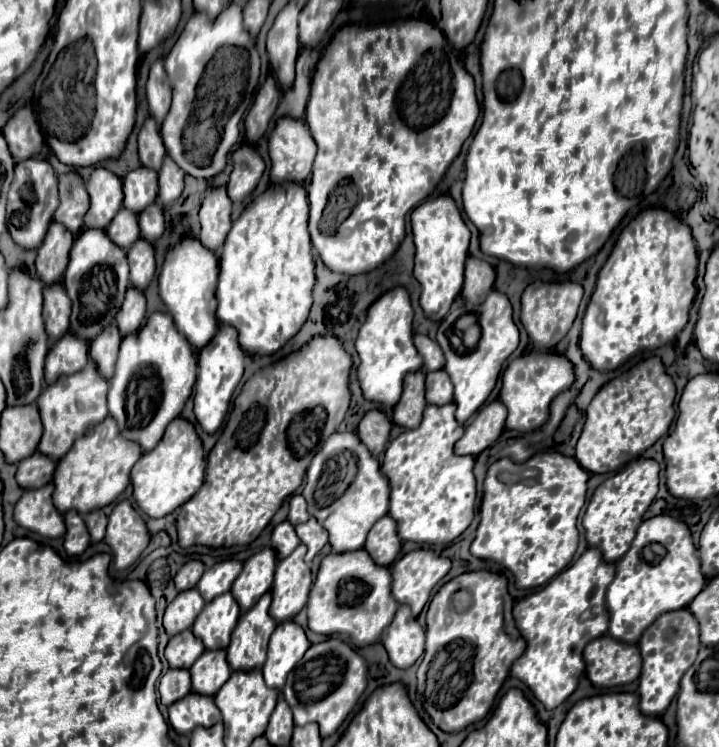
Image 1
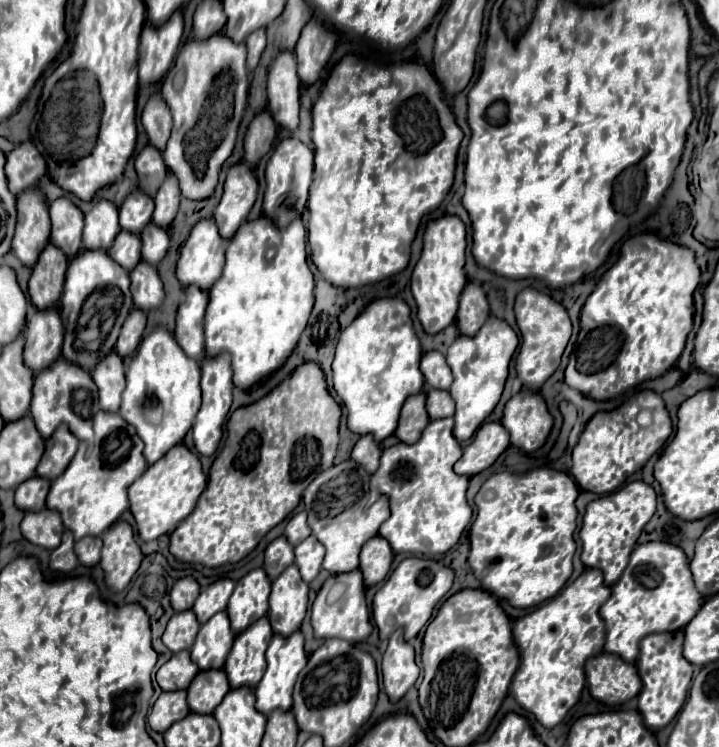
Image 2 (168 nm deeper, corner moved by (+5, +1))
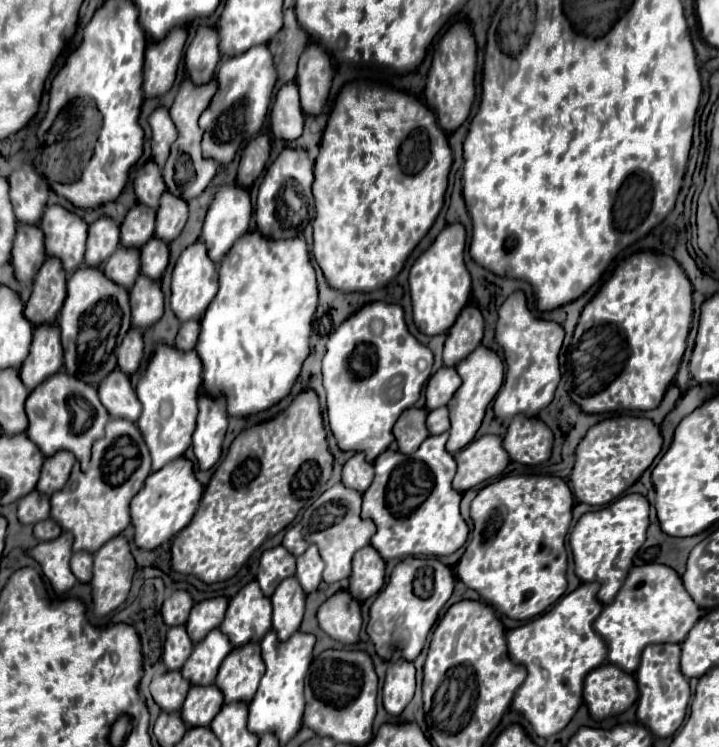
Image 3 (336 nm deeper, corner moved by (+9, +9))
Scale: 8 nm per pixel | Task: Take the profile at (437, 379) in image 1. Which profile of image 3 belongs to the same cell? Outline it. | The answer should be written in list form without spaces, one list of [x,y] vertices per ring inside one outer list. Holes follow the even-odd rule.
[[[447,408],[431,410],[429,416],[427,416],[427,428],[435,436],[449,432],[449,428],[451,428],[451,424],[449,424],[449,410]]]

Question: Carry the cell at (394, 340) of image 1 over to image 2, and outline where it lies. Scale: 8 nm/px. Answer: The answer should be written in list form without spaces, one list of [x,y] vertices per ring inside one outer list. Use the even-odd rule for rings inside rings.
[[[379,298],[353,320],[339,336],[333,360],[333,388],[347,408],[349,430],[373,434],[377,442],[397,428],[399,410],[409,394],[417,394],[425,380],[419,368],[421,346],[413,330],[407,302]]]

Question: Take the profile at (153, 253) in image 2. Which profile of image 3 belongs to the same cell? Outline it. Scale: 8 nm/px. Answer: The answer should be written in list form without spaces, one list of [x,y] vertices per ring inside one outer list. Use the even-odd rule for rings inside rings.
[[[153,238],[149,244],[145,244],[145,248],[141,248],[141,274],[147,276],[153,282],[159,282],[165,268],[169,262],[169,246],[159,240]]]

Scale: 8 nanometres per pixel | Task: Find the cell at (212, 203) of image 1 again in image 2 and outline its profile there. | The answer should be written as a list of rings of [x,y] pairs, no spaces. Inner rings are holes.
[[[213,216],[199,220],[177,262],[177,278],[181,284],[197,284],[199,288],[209,290],[221,274],[225,248],[227,242],[217,232]]]

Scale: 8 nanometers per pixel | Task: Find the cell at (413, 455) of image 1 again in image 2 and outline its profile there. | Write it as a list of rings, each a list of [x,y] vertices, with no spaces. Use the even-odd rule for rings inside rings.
[[[453,418],[431,420],[415,444],[395,444],[381,454],[381,466],[371,476],[371,500],[381,492],[389,498],[391,516],[379,534],[391,544],[393,552],[445,554],[453,548],[471,524],[471,506],[465,498],[467,476],[457,476],[453,464],[461,456],[461,444],[453,436]]]

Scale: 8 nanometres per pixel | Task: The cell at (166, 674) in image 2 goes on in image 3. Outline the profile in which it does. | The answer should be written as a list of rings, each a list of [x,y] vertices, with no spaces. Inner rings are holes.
[[[179,670],[165,672],[151,682],[151,694],[161,712],[179,712],[189,692],[189,686],[191,684],[181,676]]]

